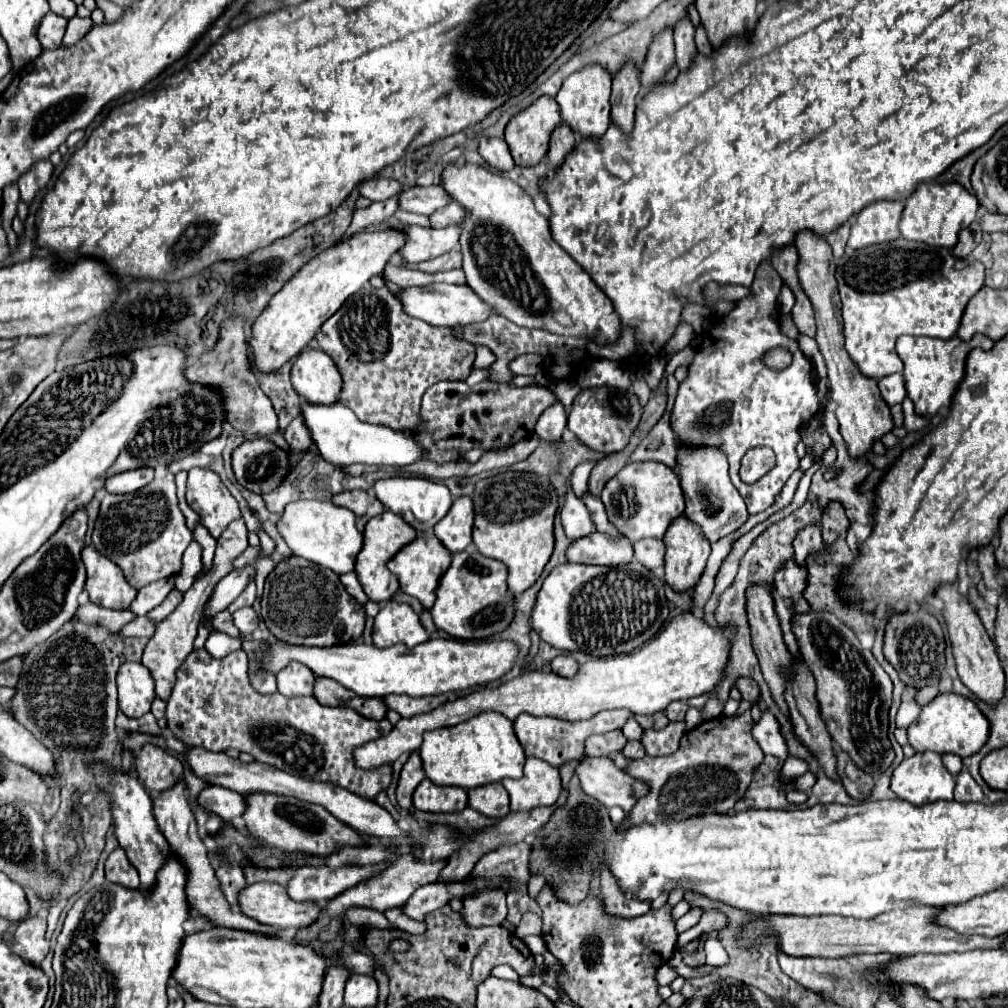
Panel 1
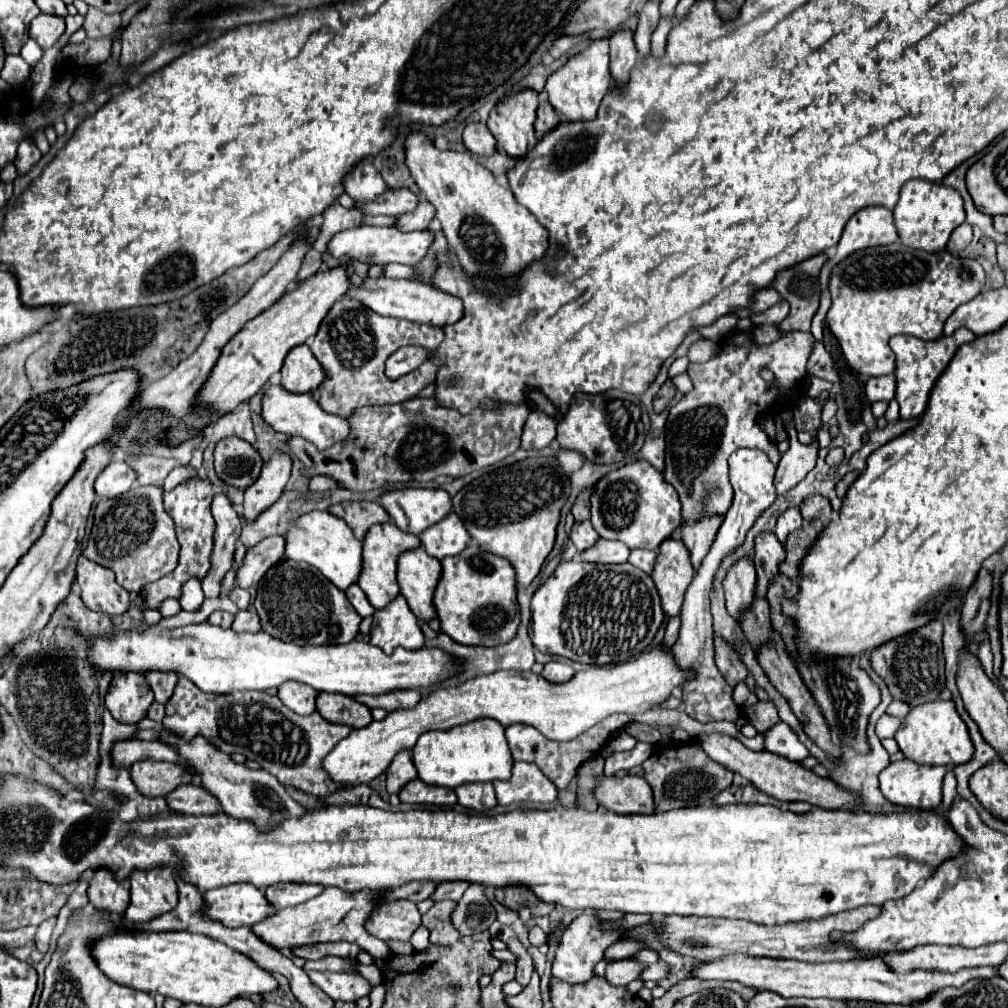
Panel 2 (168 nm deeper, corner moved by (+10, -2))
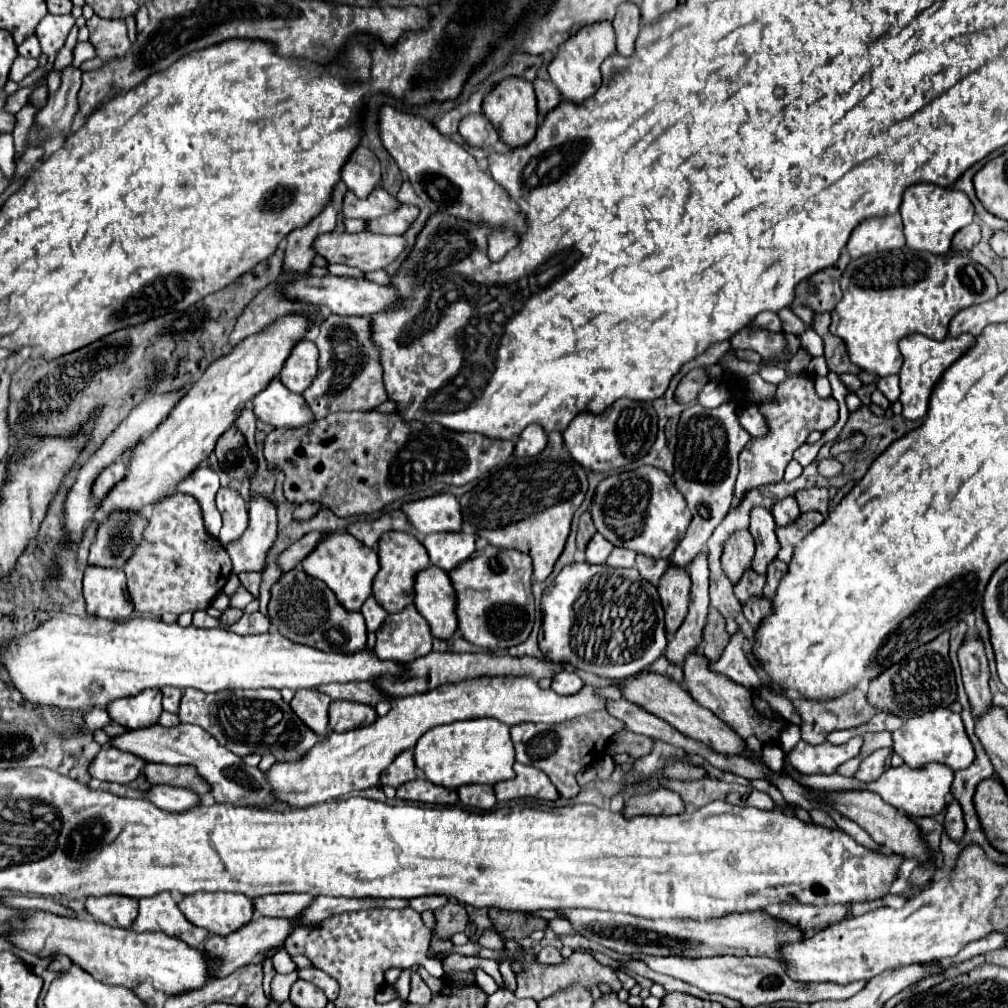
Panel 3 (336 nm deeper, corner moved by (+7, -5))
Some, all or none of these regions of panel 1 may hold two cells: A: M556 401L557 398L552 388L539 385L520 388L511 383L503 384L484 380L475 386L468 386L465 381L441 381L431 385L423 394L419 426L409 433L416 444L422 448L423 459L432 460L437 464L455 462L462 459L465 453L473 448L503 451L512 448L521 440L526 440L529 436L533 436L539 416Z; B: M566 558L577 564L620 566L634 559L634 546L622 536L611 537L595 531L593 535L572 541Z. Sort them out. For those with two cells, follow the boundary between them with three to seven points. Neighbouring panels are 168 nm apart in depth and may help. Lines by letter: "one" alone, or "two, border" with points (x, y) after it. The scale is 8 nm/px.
A: one
B: one

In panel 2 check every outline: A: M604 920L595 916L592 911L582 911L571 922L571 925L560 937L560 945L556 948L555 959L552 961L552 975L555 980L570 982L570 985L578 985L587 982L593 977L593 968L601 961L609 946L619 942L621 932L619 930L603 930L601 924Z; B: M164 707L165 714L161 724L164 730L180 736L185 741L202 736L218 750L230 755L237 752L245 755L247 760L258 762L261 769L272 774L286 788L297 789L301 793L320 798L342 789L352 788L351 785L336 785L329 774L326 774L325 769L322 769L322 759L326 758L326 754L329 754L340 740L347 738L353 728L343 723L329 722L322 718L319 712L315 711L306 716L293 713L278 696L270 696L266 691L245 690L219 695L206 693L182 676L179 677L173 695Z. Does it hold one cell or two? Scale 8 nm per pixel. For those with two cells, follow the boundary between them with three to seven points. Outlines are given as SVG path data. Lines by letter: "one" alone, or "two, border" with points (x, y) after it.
A: one
B: one

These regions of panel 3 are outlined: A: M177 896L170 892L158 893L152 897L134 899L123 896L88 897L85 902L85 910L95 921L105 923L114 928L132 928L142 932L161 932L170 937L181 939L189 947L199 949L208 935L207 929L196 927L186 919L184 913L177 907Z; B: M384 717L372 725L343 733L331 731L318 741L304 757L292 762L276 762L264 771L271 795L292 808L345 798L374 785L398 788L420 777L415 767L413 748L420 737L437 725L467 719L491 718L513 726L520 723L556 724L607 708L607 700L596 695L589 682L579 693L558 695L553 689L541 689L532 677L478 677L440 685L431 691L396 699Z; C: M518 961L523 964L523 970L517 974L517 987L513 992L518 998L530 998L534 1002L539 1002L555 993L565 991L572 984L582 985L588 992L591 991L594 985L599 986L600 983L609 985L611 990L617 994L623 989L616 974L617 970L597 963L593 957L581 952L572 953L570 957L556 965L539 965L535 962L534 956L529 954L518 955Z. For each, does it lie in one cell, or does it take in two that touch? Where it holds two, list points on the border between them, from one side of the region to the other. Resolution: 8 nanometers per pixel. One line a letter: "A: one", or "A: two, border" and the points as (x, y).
A: two, border (139, 900), (138, 914), (131, 924), (132, 927)
B: two, border (412, 750), (406, 749), (402, 751), (391, 762), (380, 774), (380, 783)
C: one

